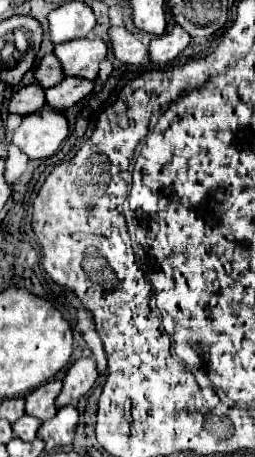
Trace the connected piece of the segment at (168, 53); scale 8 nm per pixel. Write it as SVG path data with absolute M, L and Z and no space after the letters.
M175 26L173 30L165 32L163 36L151 40L149 44L149 56L157 64L167 64L175 60L191 42L191 34L187 34L181 26Z

